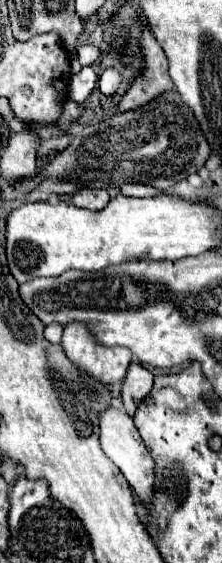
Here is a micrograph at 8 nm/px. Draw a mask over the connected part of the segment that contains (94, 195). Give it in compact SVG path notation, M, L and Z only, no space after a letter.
M85 188L85 190L77 192L77 194L73 196L71 202L73 202L75 206L79 206L79 208L101 210L101 208L107 206L109 198L111 198L111 196L109 196L107 190L89 190L89 188Z

